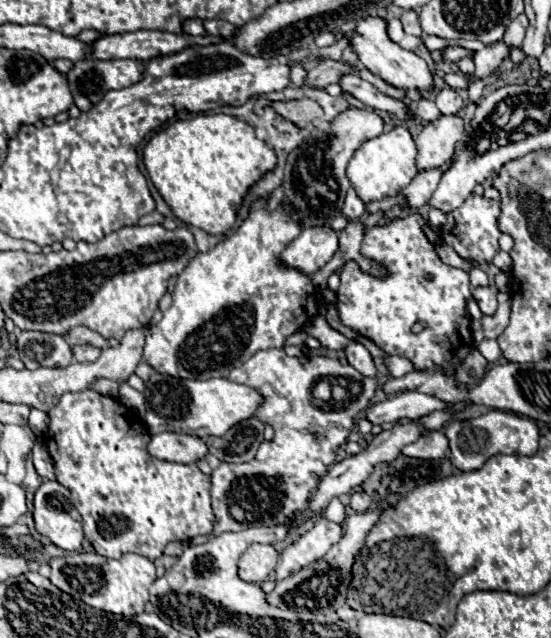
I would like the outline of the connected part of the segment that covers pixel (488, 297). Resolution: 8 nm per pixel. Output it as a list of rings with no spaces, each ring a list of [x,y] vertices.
[[[476,288],[476,290],[472,290],[472,296],[478,300],[482,314],[486,314],[486,316],[496,314],[498,300],[496,300],[496,292],[492,288]]]

